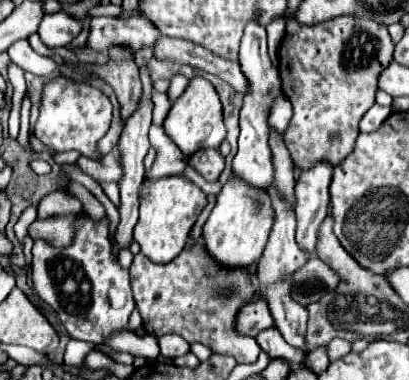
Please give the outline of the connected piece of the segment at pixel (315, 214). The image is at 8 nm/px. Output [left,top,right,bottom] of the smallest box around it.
[295,163,333,255]

